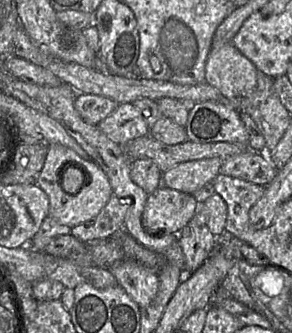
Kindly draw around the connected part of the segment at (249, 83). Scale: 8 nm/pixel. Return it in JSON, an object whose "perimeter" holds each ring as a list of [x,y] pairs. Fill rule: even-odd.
{"perimeter":[[[231,41],[212,46],[205,66],[205,81],[231,100],[250,94],[257,85],[258,70]]]}

